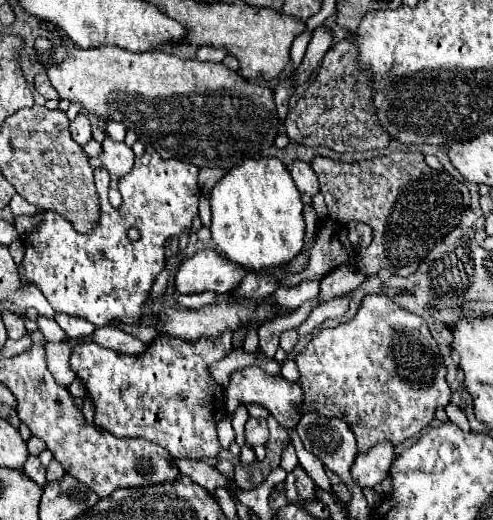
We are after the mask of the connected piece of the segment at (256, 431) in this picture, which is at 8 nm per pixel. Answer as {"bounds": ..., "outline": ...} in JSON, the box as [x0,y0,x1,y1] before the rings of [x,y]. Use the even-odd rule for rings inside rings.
{"bounds":[245,417,269,447],"outline":[[[249,417],[245,423],[245,437],[247,437],[247,445],[249,447],[257,447],[257,445],[265,445],[269,439],[269,429],[267,429],[267,421],[265,419],[255,419]]]}

